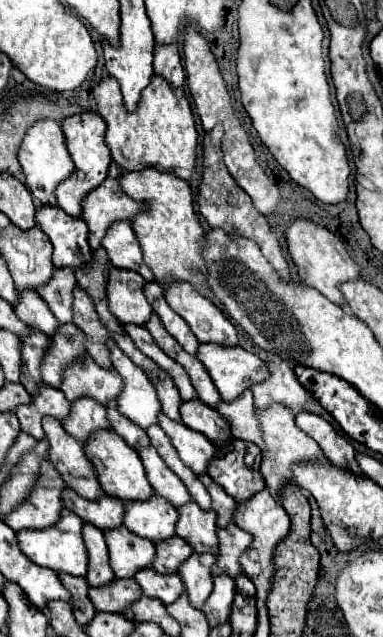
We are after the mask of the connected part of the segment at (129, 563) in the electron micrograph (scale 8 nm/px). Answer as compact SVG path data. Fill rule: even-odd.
M126 526L114 528L114 532L104 532L110 568L116 578L132 578L138 570L150 568L154 560L154 544L134 536Z

